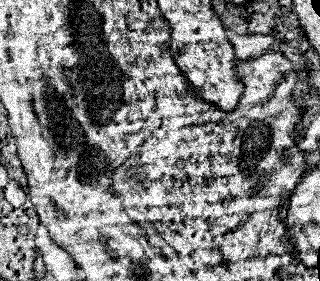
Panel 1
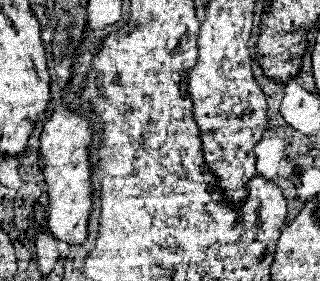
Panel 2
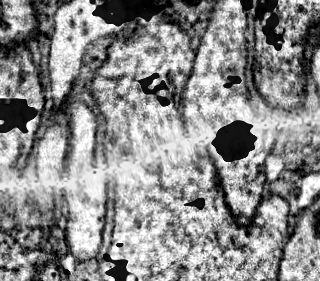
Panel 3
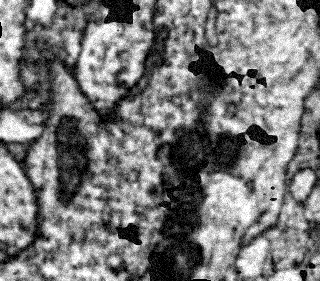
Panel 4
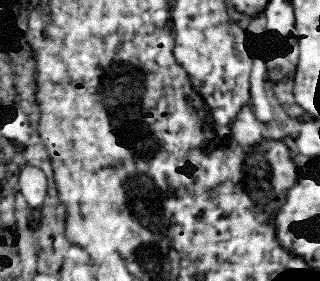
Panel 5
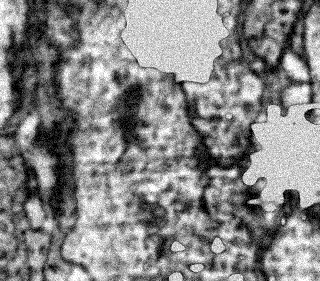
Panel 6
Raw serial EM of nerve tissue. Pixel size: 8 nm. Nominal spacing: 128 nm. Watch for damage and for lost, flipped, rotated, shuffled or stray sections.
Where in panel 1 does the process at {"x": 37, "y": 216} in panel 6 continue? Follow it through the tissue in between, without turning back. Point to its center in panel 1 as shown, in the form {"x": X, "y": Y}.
{"x": 13, "y": 191}

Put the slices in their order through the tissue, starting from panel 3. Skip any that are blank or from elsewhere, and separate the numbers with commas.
3, 2, 6, 5, 4, 1

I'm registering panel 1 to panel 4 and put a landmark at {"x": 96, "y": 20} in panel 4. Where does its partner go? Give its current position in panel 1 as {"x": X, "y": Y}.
{"x": 218, "y": 37}

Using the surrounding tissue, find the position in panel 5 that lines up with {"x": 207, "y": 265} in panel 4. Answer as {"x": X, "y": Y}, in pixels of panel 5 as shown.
{"x": 123, "y": 261}

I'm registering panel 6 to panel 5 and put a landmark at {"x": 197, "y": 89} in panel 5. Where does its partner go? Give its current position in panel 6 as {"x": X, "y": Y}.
{"x": 200, "y": 115}

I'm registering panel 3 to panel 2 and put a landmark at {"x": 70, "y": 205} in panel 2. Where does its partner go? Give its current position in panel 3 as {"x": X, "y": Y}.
{"x": 77, "y": 199}

